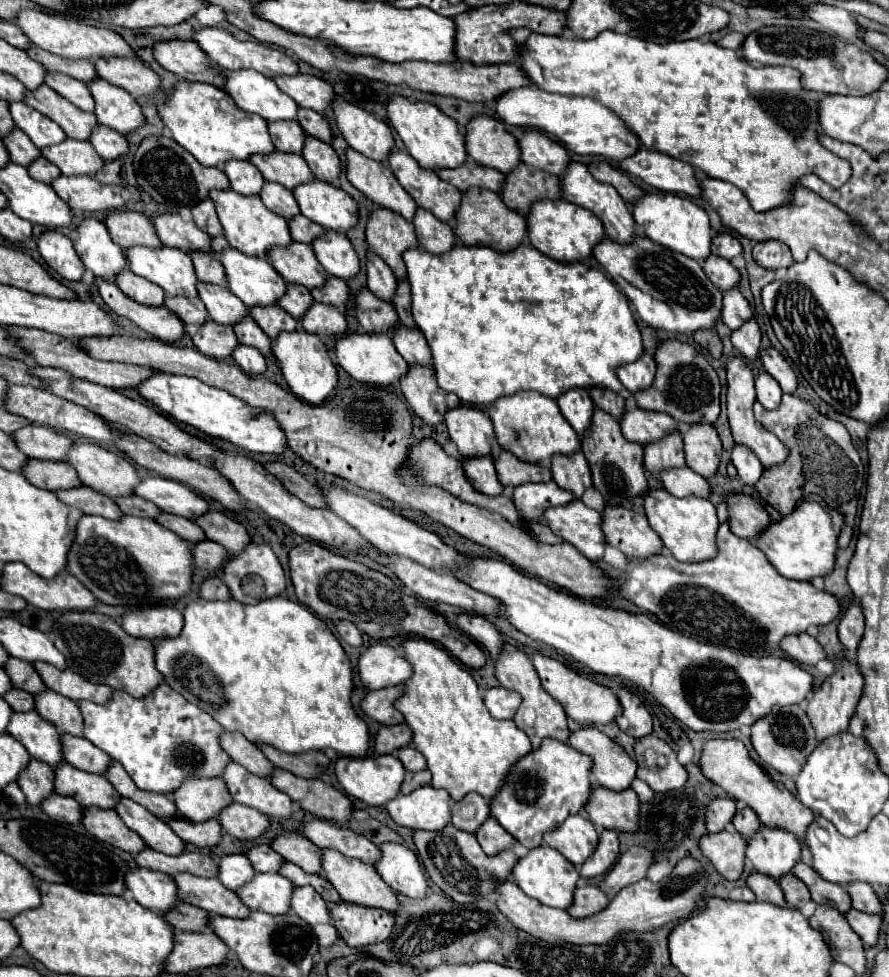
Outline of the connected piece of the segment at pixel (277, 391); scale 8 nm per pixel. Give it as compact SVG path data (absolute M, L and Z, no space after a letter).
M90 337L90 339L78 339L78 345L88 351L88 355L102 359L102 361L120 361L120 363L132 363L132 365L146 365L162 373L172 375L186 375L196 377L206 385L224 389L250 407L272 411L282 425L288 447L298 453L300 457L314 465L318 471L342 477L366 491L380 493L388 497L390 501L412 507L416 511L422 511L430 519L446 525L448 529L460 533L462 537L480 543L494 553L502 555L512 565L520 567L532 577L540 577L548 583L554 583L578 597L584 599L600 599L608 593L608 579L604 573L594 567L576 547L568 543L558 545L546 545L536 539L532 539L526 531L522 531L516 525L510 525L500 517L500 513L492 513L490 509L480 509L476 505L464 503L452 493L440 489L438 485L430 487L408 487L400 481L398 471L404 465L408 457L408 449L414 445L412 441L412 415L408 411L408 405L396 395L390 393L386 387L378 385L364 385L354 383L342 391L336 391L336 395L322 405L310 405L296 397L292 391L282 389L280 385L260 377L250 377L244 373L238 365L218 361L212 357L206 357L198 353L196 349L182 349L174 345L166 345L156 339L134 339L134 337Z

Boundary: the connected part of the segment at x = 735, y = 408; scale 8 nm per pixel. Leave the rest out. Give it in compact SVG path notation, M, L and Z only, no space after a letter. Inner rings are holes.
M728 357L726 361L726 379L728 379L728 391L726 391L726 409L728 409L728 419L730 419L730 427L732 427L732 435L736 443L744 443L748 445L760 459L760 463L764 467L770 465L778 465L784 463L788 449L778 441L778 437L774 433L768 433L756 419L752 413L752 405L756 401L756 393L754 393L754 375L752 369L748 365L746 359L742 357Z

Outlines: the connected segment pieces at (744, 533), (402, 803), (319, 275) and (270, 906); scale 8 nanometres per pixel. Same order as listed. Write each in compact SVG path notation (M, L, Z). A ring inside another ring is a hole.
M734 491L724 497L724 503L728 505L730 531L742 539L754 541L770 523L770 515L766 513L764 505L750 495Z
M430 785L388 801L386 809L396 825L408 829L442 829L450 823L452 797L448 791Z
M296 243L288 247L272 247L268 251L272 267L284 277L288 283L298 283L308 289L324 285L328 273L318 265L318 259L310 245Z
M256 873L244 889L238 889L236 895L250 911L264 911L272 915L284 915L290 911L292 881L278 873Z

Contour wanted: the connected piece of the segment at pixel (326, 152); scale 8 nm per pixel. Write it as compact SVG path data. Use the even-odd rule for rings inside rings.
M306 135L302 157L308 163L308 167L316 179L336 183L336 179L340 175L340 159L328 143L324 143L312 135Z

